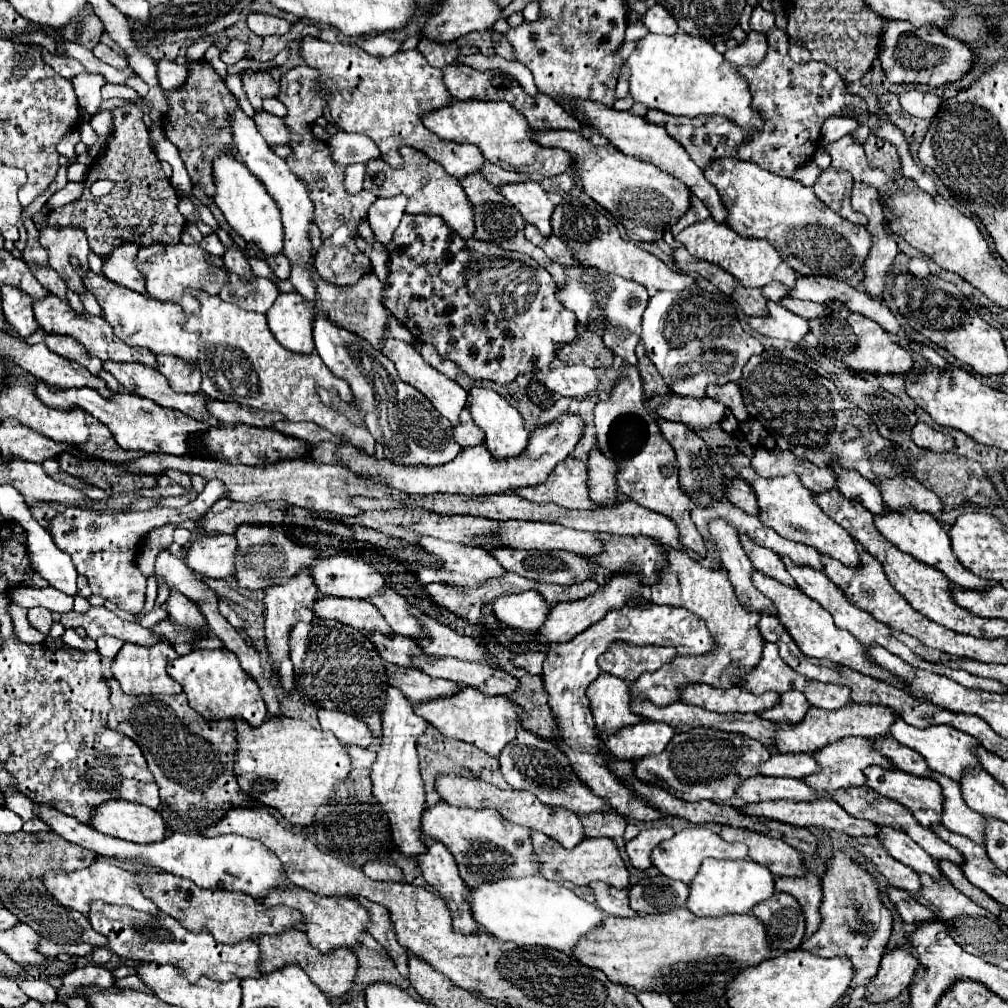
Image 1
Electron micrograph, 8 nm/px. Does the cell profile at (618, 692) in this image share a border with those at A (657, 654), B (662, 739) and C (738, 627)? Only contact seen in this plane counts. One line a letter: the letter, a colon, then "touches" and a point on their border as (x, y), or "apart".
A: touches (616, 676)
B: touches (622, 727)
C: touches (628, 691)

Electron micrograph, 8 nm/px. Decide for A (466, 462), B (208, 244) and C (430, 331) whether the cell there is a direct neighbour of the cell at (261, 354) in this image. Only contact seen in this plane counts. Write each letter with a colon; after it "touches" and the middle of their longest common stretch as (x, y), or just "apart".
A: touches (359, 448)
B: apart
C: apart

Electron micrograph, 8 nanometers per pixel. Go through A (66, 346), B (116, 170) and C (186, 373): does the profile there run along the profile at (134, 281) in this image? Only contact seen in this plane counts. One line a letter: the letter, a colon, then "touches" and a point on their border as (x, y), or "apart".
A: apart
B: touches (123, 244)
C: apart

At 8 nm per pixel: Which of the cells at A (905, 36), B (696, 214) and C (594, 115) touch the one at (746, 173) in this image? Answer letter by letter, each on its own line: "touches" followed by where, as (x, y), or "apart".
A: apart
B: apart
C: touches (718, 194)

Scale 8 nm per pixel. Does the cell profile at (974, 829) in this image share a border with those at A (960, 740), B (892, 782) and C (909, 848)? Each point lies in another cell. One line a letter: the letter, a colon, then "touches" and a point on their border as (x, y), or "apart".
A: touches (947, 776)
B: touches (942, 796)
C: apart

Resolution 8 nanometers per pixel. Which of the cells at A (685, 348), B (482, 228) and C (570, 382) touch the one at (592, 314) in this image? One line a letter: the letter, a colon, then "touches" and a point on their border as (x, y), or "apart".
A: touches (641, 317)
B: touches (565, 280)
C: apart

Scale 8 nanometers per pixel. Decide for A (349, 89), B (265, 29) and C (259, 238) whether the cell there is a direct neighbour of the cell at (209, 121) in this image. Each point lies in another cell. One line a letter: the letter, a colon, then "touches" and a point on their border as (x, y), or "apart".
A: apart
B: apart
C: touches (212, 170)

